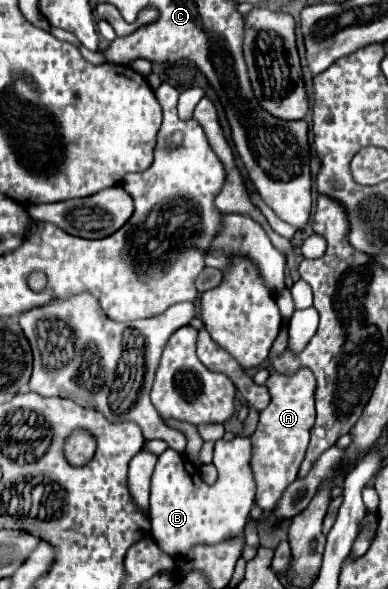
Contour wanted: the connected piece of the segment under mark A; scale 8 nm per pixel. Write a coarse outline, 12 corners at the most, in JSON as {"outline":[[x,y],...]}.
{"outline":[[272,371],[250,467],[270,513],[298,477],[316,379]]}

